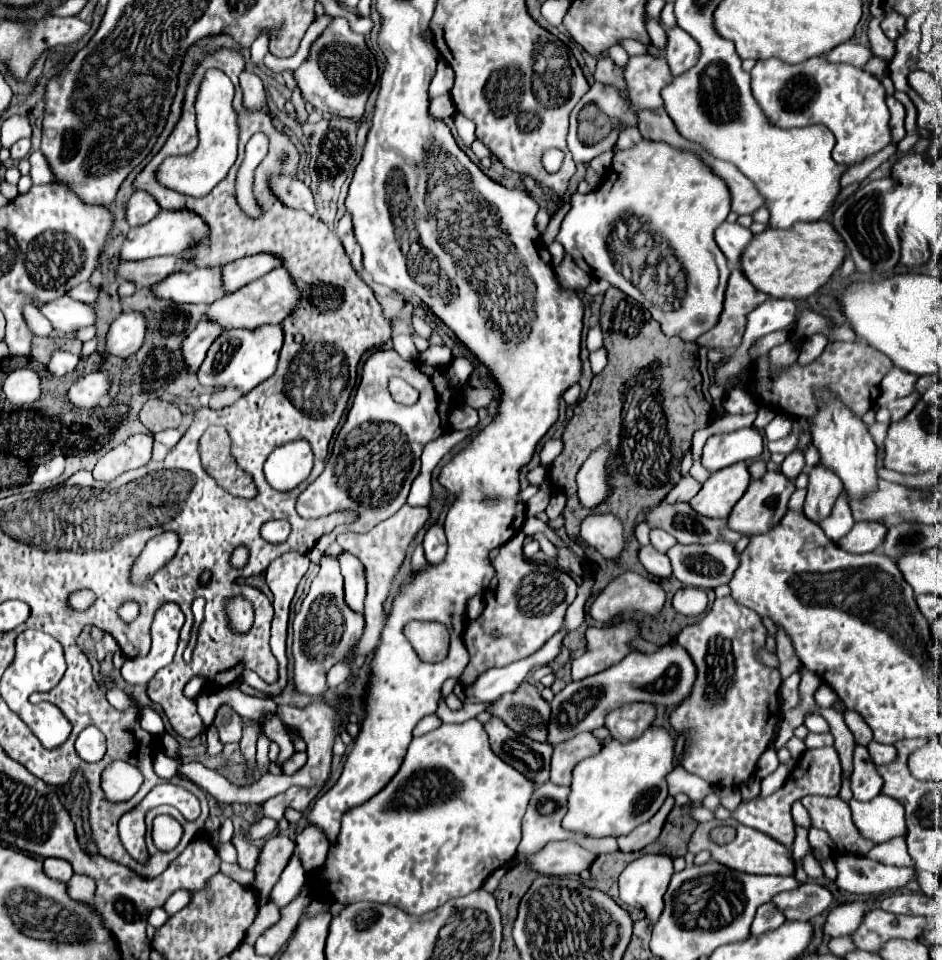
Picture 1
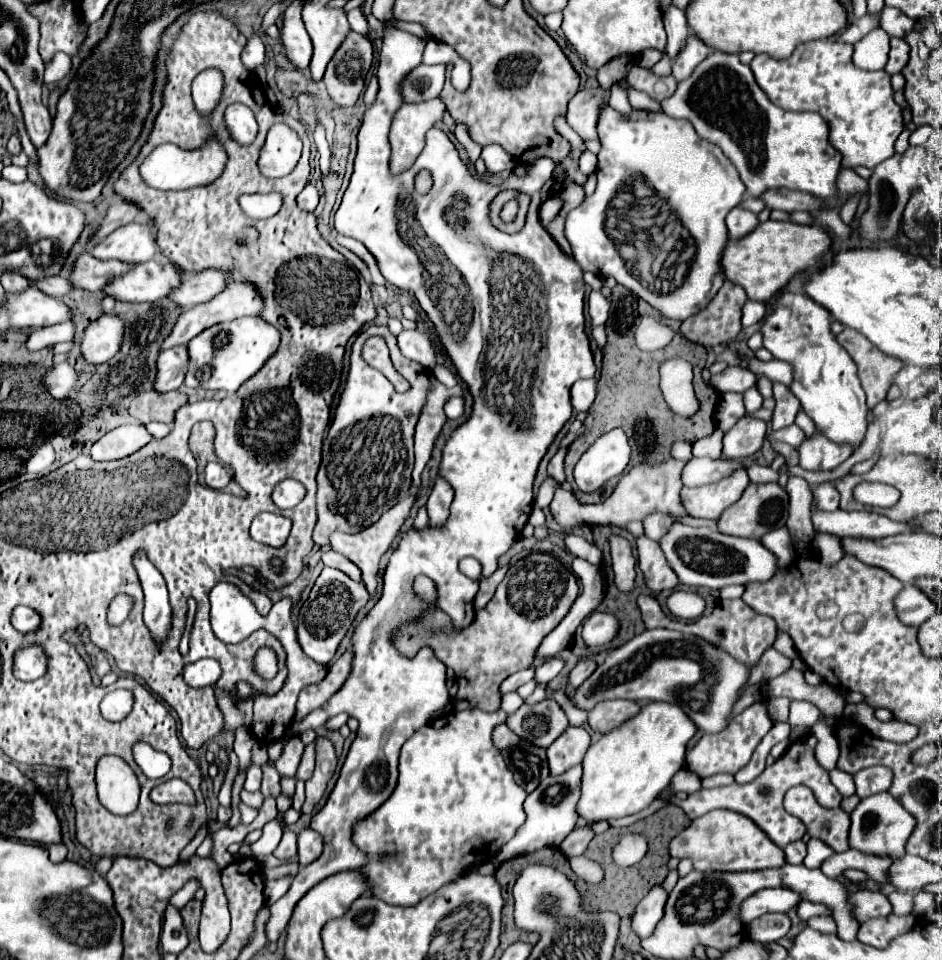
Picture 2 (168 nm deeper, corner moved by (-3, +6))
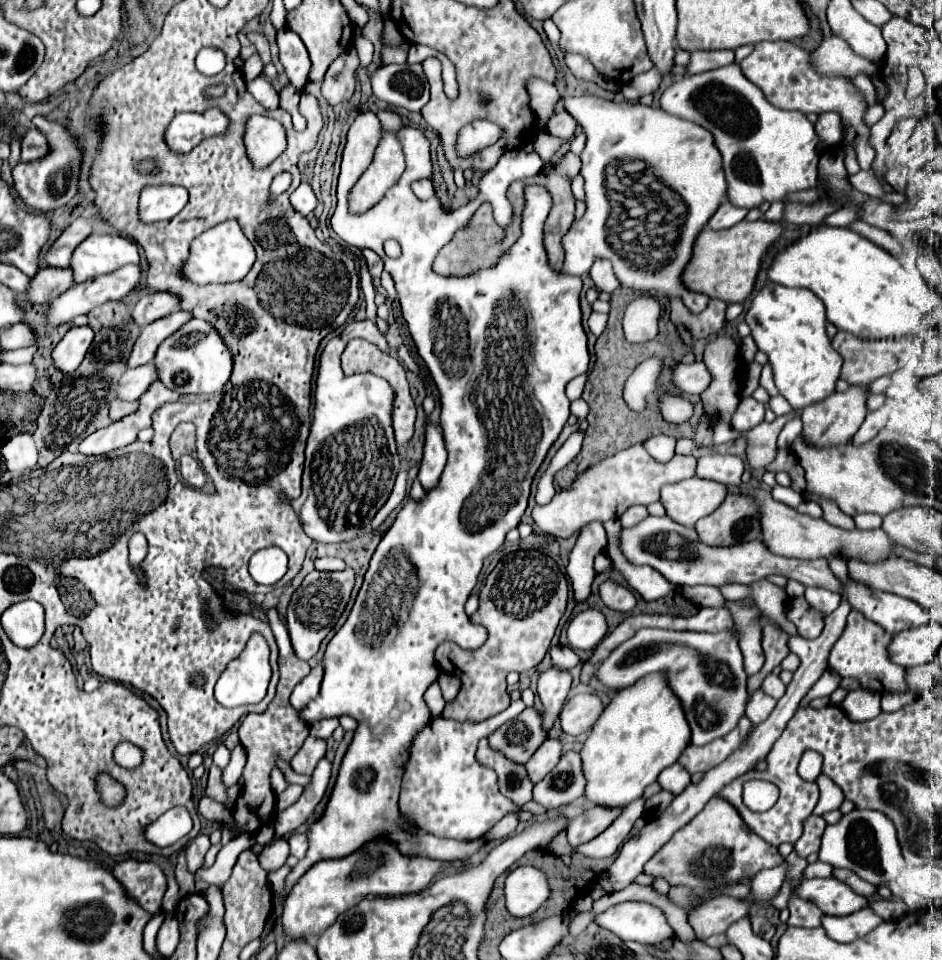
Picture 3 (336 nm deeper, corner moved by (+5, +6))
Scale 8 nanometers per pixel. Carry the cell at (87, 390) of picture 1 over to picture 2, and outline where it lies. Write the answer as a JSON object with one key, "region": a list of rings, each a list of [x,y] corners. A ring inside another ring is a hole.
{"region":[[[63,362],[63,364],[53,364],[43,376],[41,376],[41,382],[45,386],[45,390],[53,396],[53,398],[67,398],[69,392],[73,390],[75,386],[75,380],[77,380],[77,370]]]}

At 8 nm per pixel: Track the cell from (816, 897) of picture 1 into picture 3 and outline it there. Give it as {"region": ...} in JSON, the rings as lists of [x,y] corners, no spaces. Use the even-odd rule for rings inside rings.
{"region":[[[715,896],[707,900],[707,904],[695,908],[695,912],[687,916],[687,920],[693,926],[697,938],[705,940],[713,934],[727,932],[727,928],[733,922],[749,916],[749,910],[751,904],[747,900],[733,898],[733,896]]]}

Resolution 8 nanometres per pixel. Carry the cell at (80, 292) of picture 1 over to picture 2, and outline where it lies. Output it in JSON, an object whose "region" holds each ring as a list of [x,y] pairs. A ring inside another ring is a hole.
{"region":[[[63,276],[29,280],[29,284],[35,286],[35,288],[41,288],[41,292],[47,292],[47,296],[53,296],[53,298],[61,298],[61,296],[65,296],[69,290],[73,290],[73,286],[69,284],[69,280],[63,278]]]}

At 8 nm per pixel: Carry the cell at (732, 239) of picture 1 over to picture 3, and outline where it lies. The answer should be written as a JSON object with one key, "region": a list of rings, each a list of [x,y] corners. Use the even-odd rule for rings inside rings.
{"region":[[[723,202],[721,206],[719,206],[719,210],[715,212],[715,216],[709,220],[709,228],[713,228],[713,230],[723,230],[723,228],[731,228],[731,226],[735,226],[735,224],[739,224],[739,222],[743,222],[745,220],[745,216],[747,216],[747,208],[737,208],[737,206],[733,206],[731,202]]]}

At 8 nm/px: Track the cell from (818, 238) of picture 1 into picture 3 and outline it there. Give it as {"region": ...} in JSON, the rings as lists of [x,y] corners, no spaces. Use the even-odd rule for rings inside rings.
{"region":[[[757,220],[757,222],[739,222],[729,230],[711,230],[705,228],[695,242],[695,252],[691,264],[685,268],[683,282],[693,292],[703,292],[711,298],[719,298],[723,302],[745,302],[747,296],[755,288],[755,280],[767,250],[779,242],[785,226]]]}

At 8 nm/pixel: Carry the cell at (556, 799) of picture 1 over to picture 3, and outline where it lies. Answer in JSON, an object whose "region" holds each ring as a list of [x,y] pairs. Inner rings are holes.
{"region":[[[565,752],[559,764],[533,786],[533,802],[547,810],[555,810],[583,796],[583,784],[579,752]]]}

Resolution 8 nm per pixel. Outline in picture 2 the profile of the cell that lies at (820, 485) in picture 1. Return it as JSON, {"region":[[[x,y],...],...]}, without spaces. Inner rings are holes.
{"region":[[[819,430],[799,446],[799,466],[805,470],[833,470],[853,454],[847,444],[827,440]]]}

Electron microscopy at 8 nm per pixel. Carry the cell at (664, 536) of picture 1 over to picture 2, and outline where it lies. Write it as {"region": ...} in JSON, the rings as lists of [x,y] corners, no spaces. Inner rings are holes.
{"region":[[[653,512],[653,516],[647,516],[647,520],[643,522],[643,530],[647,538],[659,540],[661,534],[667,532],[667,526],[671,526],[675,522],[673,516],[665,516],[661,512]]]}

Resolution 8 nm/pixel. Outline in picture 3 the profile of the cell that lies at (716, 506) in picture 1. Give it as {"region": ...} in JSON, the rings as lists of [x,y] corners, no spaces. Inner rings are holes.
{"region":[[[693,476],[677,484],[663,486],[661,504],[665,506],[667,516],[677,524],[693,526],[699,518],[715,512],[727,494],[727,484]]]}

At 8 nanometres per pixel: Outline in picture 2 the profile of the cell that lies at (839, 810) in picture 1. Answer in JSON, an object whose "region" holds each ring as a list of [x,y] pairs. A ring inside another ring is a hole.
{"region":[[[795,786],[785,794],[785,810],[807,826],[811,838],[823,840],[835,852],[849,850],[849,814],[845,814],[841,808],[819,806],[807,786]]]}

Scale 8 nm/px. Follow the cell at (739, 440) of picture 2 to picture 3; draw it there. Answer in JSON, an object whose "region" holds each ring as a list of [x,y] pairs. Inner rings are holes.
{"region":[[[743,398],[741,404],[735,410],[733,418],[731,418],[731,428],[737,432],[747,432],[751,428],[755,428],[765,416],[765,406],[759,404],[755,398]]]}

